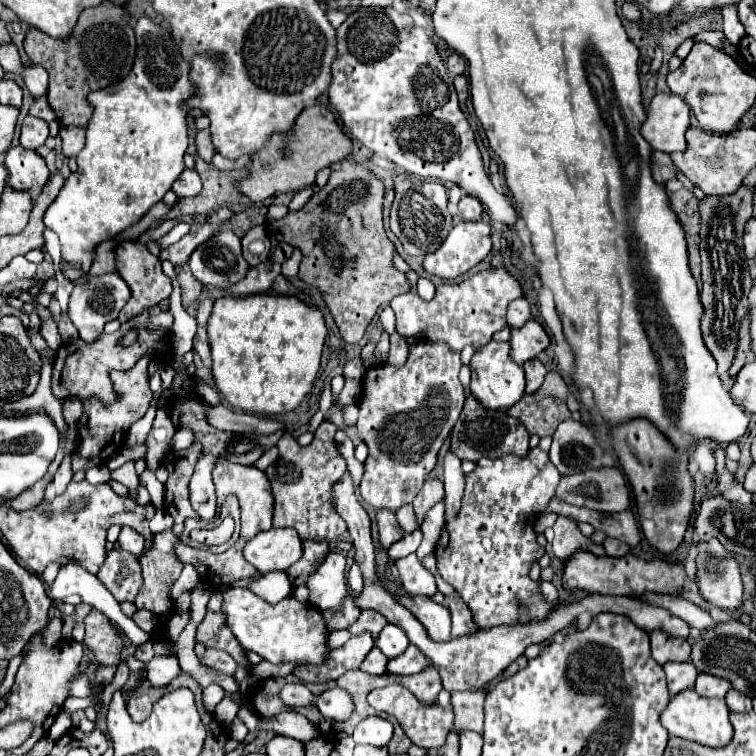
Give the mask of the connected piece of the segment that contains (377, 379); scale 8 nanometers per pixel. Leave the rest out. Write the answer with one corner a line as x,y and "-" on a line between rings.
418,340
408,346
408,360
404,366
386,362
366,370
356,424
368,446
360,496
376,510
388,508
396,512
404,504
412,504
420,492
426,474
436,464
438,450
456,424
466,400
458,380
460,366
460,354
450,350
448,344

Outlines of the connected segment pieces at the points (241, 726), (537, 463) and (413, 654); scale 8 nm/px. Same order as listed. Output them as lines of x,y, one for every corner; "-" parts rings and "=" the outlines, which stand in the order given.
236,716
234,720
232,720
232,723
228,727
229,729
229,735
232,739
242,741
248,734
248,729
245,726
244,722
=
532,448
528,456
506,456
506,458
480,458
476,462
474,472
466,474
466,492
462,498
462,510
454,522
446,524
446,536
440,538
434,554
440,558
440,574
442,578
460,592
466,606
472,610
474,624
480,630
488,630
494,626
510,626
510,624
528,624
534,620
544,620
554,604
544,600
540,592
540,584
528,576
530,564
542,556
542,548
536,544
534,520
536,510
544,508
548,500
554,496
556,486
560,482
560,472
550,462
548,452
540,448
=
408,646
400,656
390,658
386,664
386,672
388,674
398,674
398,676
408,676
408,674
416,674
422,672
430,662
424,658
424,654
416,648
416,646

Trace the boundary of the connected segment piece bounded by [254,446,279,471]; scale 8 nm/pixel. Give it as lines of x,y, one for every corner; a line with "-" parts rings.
277,446
272,447
271,449
269,449
268,451
266,451
256,462
255,462
255,466
262,470
265,471
266,468
268,468
268,466
274,464
274,462
276,462
276,460
278,460
278,456
279,456
279,450
277,448

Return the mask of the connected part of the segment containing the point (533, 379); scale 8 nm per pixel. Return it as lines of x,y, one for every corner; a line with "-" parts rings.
528,360
524,364
524,372
526,372
526,394
536,392
536,388
540,388
544,376
546,376
546,368
540,360

